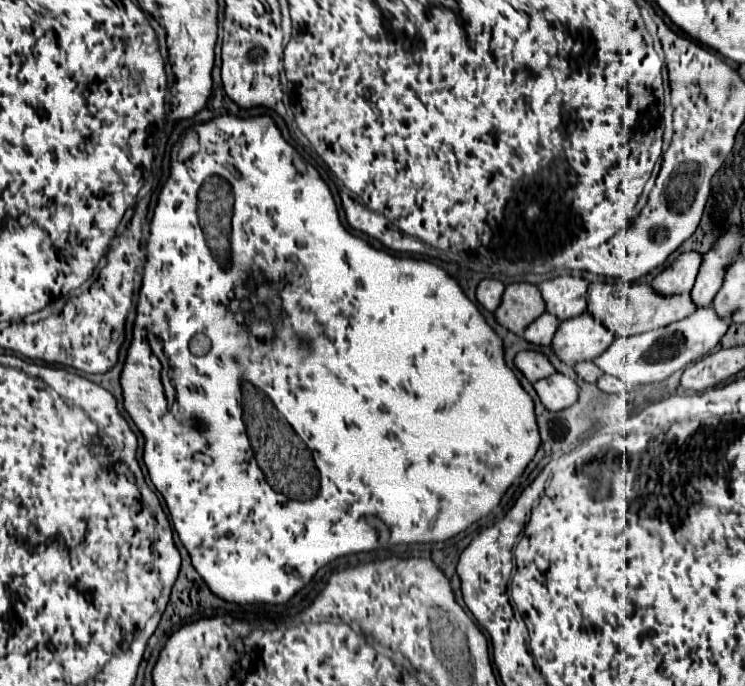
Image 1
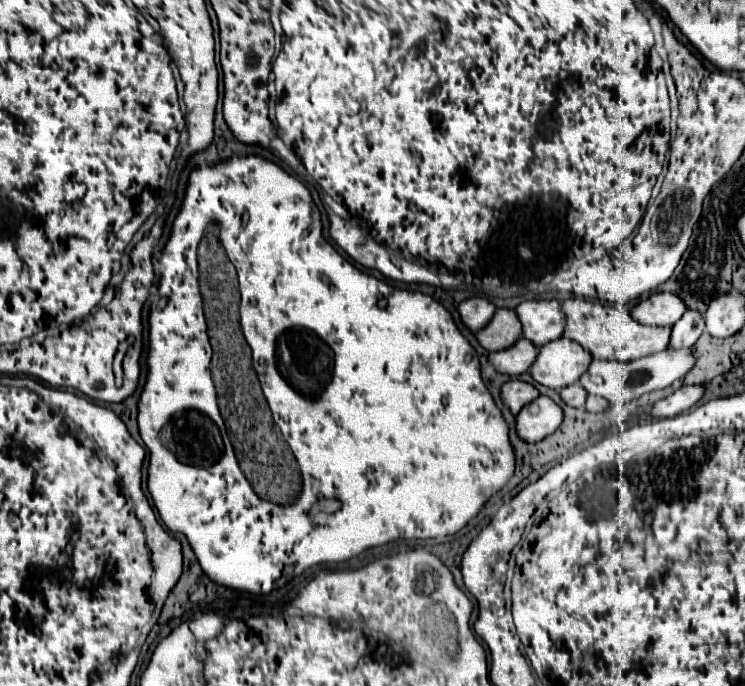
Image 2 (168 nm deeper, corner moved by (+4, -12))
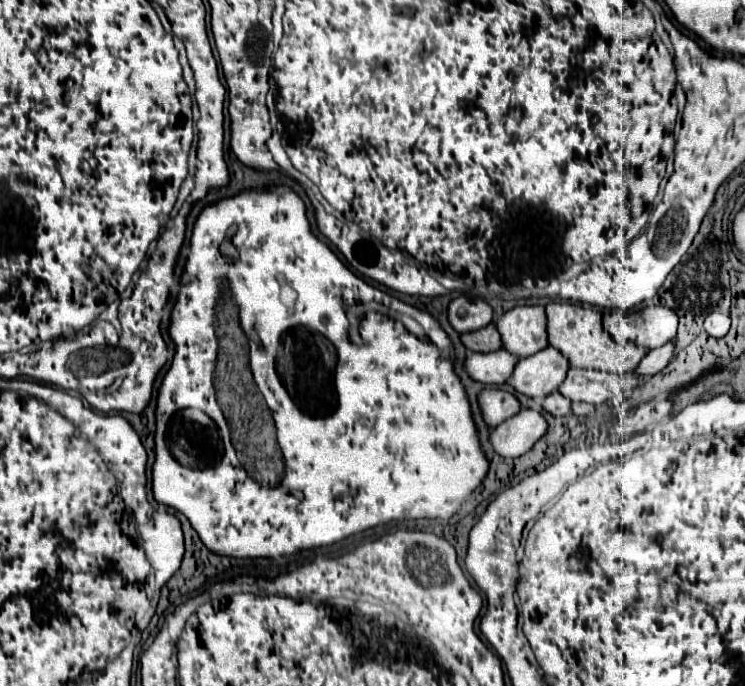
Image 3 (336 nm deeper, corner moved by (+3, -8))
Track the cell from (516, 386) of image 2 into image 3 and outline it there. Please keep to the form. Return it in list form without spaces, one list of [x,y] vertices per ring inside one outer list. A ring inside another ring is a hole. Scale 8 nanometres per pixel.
[[[482,390],[478,394],[478,406],[482,412],[482,420],[490,428],[496,428],[500,422],[520,412],[520,402],[516,400],[516,396],[504,390]]]

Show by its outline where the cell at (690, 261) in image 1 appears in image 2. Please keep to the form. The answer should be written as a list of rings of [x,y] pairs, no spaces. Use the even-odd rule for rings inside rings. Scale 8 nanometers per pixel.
[[[655,292],[643,302],[635,304],[631,308],[633,318],[647,326],[665,326],[675,324],[683,312],[685,304],[681,304],[679,296],[673,296],[673,292]]]

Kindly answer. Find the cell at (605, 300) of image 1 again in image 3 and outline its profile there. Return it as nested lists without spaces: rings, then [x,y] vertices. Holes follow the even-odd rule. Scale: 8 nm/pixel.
[[[552,302],[546,306],[546,320],[548,320],[548,346],[558,348],[568,360],[572,368],[590,368],[602,370],[610,374],[624,374],[638,366],[646,348],[638,348],[634,344],[614,344],[614,340],[602,328],[602,316],[594,308],[576,306],[568,302]]]

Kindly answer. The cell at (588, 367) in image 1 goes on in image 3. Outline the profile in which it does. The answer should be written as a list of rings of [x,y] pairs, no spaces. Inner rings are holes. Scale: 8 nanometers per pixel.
[[[552,392],[550,396],[544,398],[542,410],[552,416],[566,416],[566,414],[570,414],[570,400],[564,398],[560,392]]]

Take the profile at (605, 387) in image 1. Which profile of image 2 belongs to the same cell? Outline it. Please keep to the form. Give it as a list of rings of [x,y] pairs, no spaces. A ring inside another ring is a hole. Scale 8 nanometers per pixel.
[[[589,396],[585,408],[587,408],[589,412],[603,412],[603,410],[609,408],[609,402],[607,402],[605,398],[601,398],[601,396]]]

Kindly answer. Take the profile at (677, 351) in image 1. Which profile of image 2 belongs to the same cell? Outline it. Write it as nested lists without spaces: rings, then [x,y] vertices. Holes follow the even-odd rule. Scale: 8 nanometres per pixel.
[[[689,346],[689,348],[665,348],[663,352],[645,356],[641,360],[631,360],[627,364],[621,364],[617,360],[593,360],[593,364],[581,376],[579,382],[589,394],[605,396],[611,404],[615,404],[615,402],[627,404],[627,402],[639,398],[641,394],[667,388],[675,380],[683,378],[689,372],[689,368],[693,368],[695,358],[697,358],[695,346]]]

